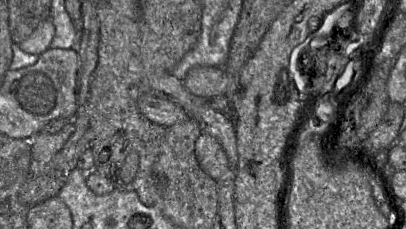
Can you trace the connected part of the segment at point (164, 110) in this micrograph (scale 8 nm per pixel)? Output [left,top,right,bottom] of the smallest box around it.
[138,94,190,127]

